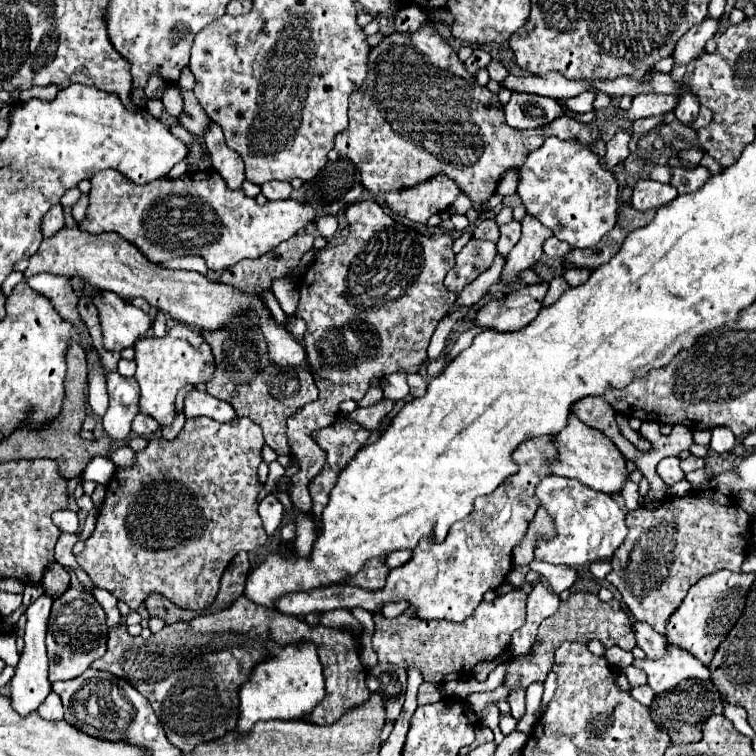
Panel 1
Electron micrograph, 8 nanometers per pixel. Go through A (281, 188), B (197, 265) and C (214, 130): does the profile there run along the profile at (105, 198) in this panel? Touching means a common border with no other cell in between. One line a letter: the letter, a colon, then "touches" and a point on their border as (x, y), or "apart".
A: touches (279, 199)
B: touches (189, 255)
C: touches (224, 180)

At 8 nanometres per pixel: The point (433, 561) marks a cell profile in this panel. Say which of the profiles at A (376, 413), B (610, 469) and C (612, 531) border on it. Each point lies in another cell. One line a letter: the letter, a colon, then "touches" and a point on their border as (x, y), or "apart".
A: apart
B: touches (554, 457)
C: touches (535, 488)

